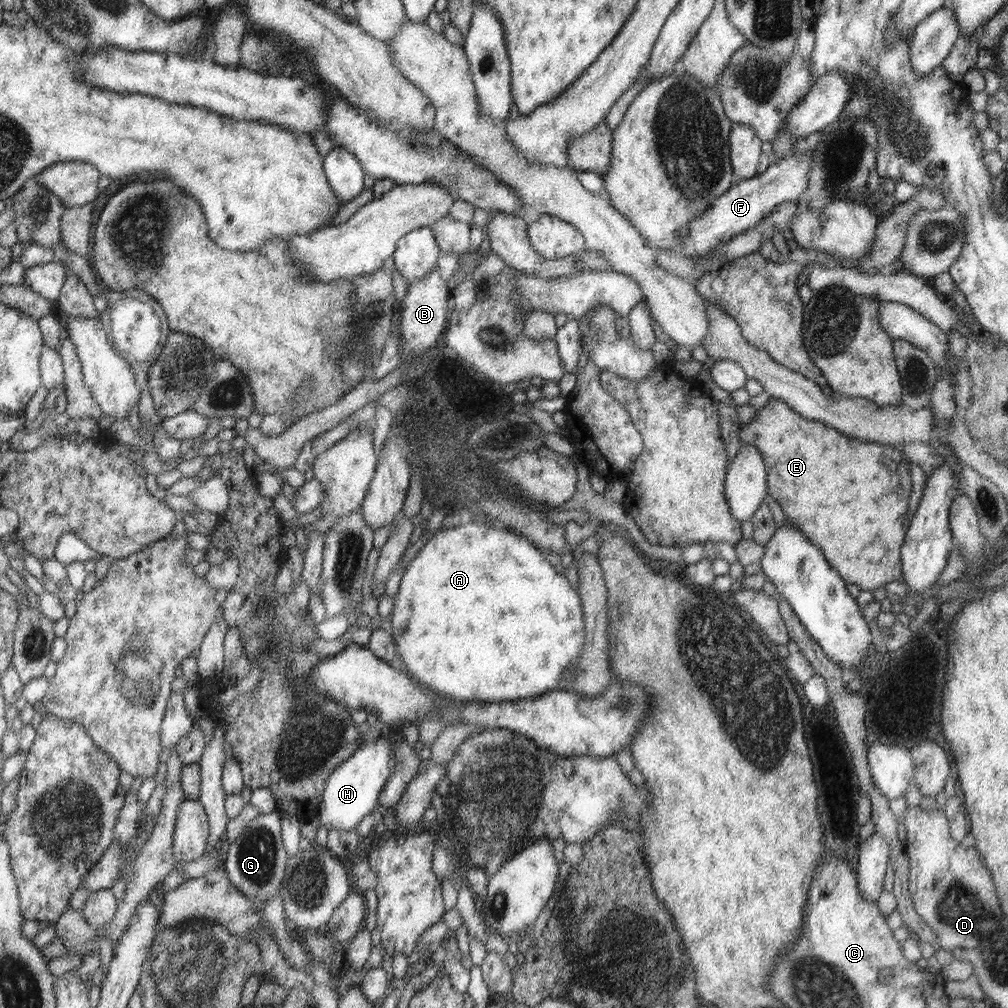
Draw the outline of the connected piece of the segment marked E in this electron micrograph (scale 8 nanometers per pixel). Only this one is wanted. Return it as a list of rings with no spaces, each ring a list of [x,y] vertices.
[[[770,398],[764,408],[756,411],[750,423],[741,426],[740,442],[742,445],[754,445],[762,453],[762,459],[766,462],[768,470],[768,494],[780,502],[780,508],[786,512],[786,522],[796,525],[816,545],[821,547],[822,553],[829,559],[830,565],[841,574],[841,577],[850,584],[856,584],[861,590],[874,591],[882,588],[894,580],[902,580],[904,577],[903,564],[901,562],[901,548],[904,542],[904,526],[908,526],[908,500],[912,494],[912,482],[910,482],[910,460],[904,456],[900,447],[883,445],[877,442],[868,442],[854,438],[852,435],[838,432],[838,429],[828,426],[826,423],[808,419],[798,415],[788,403],[781,399]]]

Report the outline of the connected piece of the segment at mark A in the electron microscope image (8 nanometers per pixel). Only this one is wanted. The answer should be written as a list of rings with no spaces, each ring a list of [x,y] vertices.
[[[481,523],[444,527],[428,540],[415,558],[407,564],[405,570],[398,572],[396,577],[400,580],[400,586],[394,596],[392,627],[389,631],[397,645],[397,654],[400,654],[406,667],[405,672],[408,672],[412,679],[440,694],[445,692],[458,700],[484,704],[534,700],[558,690],[562,674],[577,660],[585,645],[585,612],[581,595],[576,592],[576,588],[570,586],[570,582],[560,572],[552,568],[552,564],[544,558],[538,547],[516,530]]]

